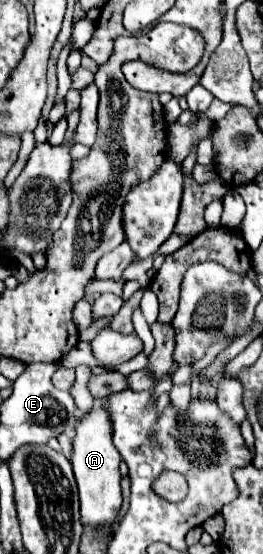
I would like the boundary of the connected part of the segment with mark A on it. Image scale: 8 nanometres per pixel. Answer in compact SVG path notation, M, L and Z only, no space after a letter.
M96 402L90 412L82 412L78 416L76 424L76 436L72 438L72 468L78 484L80 494L80 514L82 524L92 526L110 526L120 510L122 504L122 492L120 492L120 452L114 448L112 442L112 426L110 426L110 414L104 408L104 402Z

